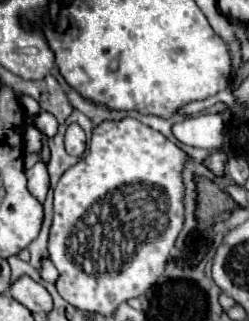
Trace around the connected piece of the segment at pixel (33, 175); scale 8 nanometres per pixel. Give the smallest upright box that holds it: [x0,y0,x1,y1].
[26,161,48,199]

